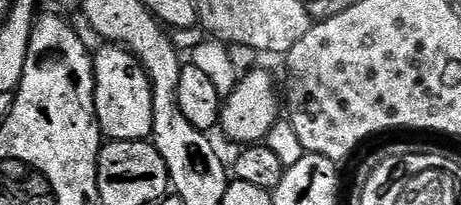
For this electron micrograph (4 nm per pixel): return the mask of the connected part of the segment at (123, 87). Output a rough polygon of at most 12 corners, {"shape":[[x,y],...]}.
{"shape":[[118,45],[94,52],[95,112],[108,140],[151,139],[145,69]]}

